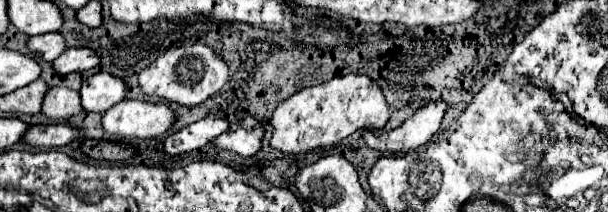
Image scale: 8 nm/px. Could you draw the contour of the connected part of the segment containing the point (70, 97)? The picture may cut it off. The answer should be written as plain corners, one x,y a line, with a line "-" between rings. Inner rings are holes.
50,88
42,102
42,114
52,120
68,120
82,110
80,94
70,88

